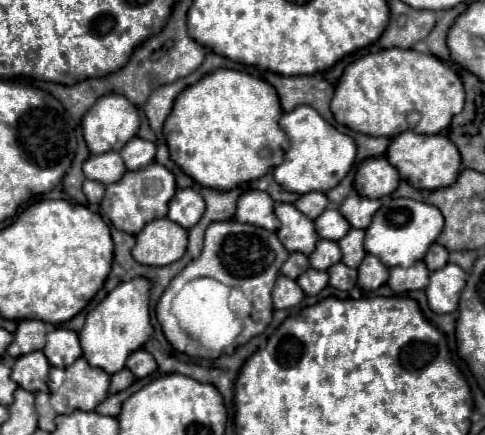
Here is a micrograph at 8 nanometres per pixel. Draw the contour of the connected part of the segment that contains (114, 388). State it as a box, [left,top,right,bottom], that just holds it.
[109,368,135,394]

